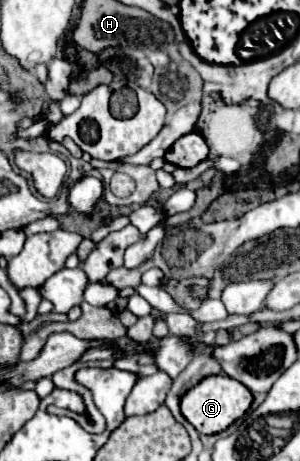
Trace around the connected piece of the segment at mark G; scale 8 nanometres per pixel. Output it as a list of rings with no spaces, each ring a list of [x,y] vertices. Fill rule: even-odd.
[[[219,374],[219,376],[203,378],[197,386],[193,386],[193,390],[189,390],[181,400],[181,412],[197,428],[197,432],[219,434],[227,426],[231,426],[237,418],[241,418],[249,410],[251,402],[253,402],[253,394],[249,392],[249,388],[245,388],[241,382],[225,374]]]

